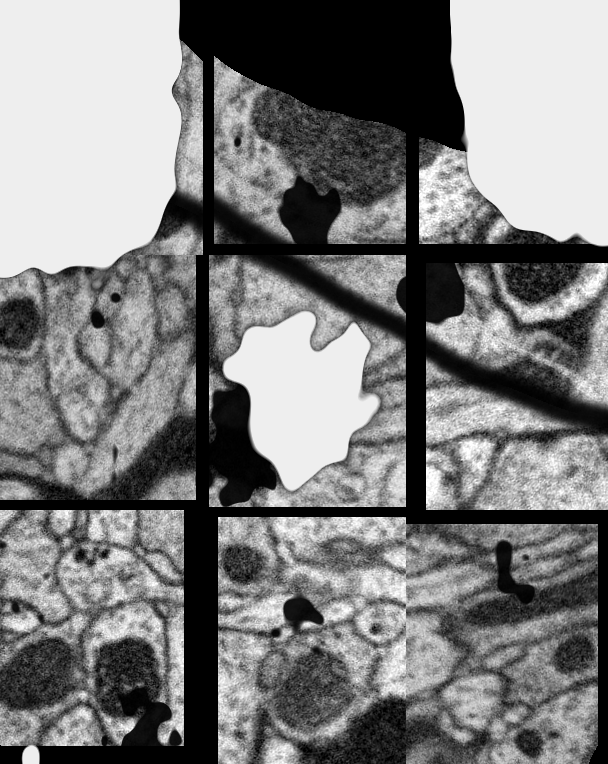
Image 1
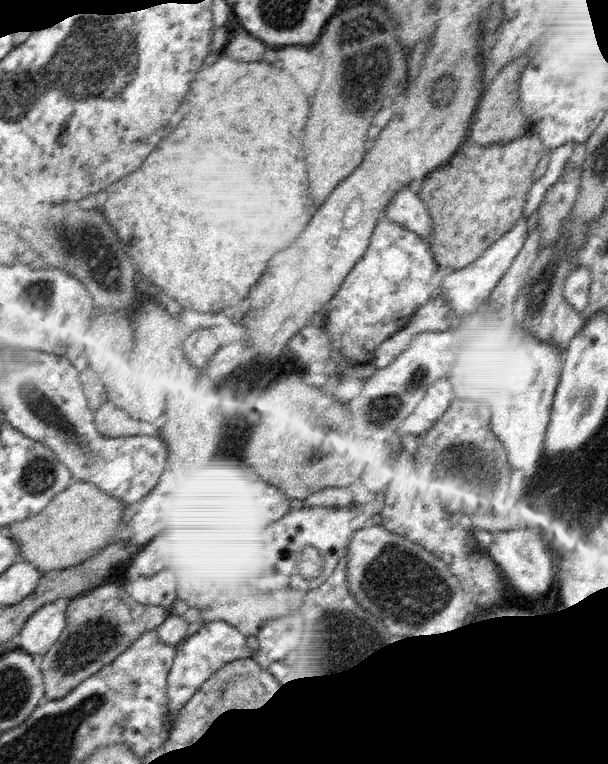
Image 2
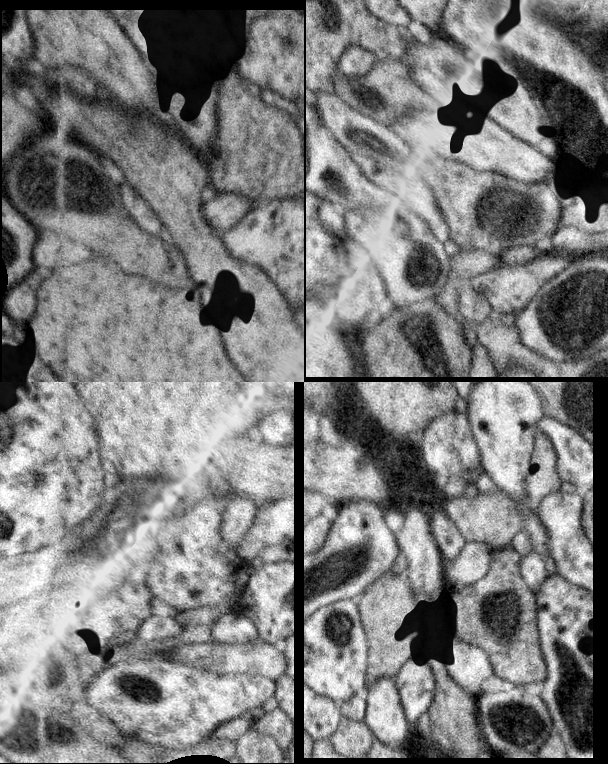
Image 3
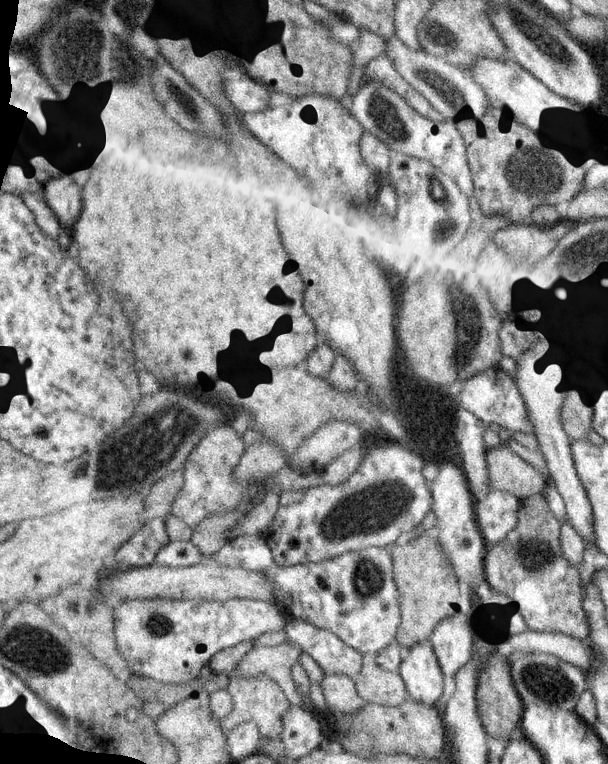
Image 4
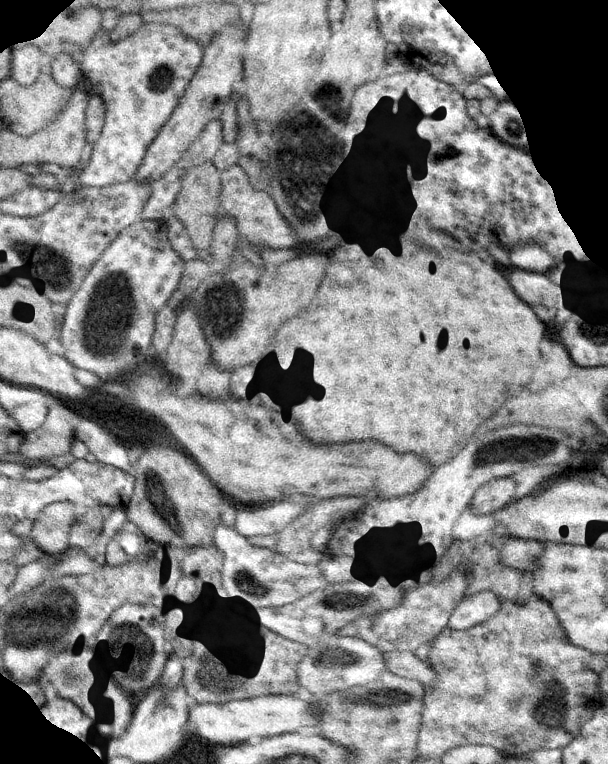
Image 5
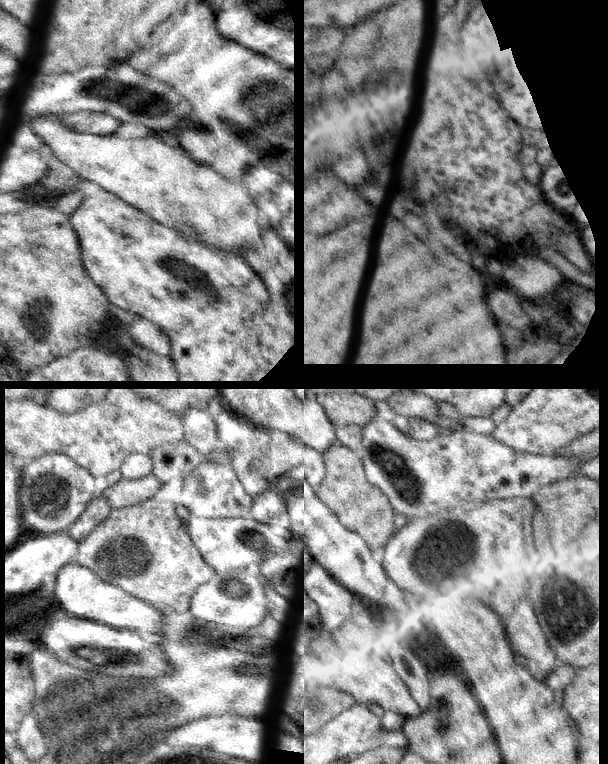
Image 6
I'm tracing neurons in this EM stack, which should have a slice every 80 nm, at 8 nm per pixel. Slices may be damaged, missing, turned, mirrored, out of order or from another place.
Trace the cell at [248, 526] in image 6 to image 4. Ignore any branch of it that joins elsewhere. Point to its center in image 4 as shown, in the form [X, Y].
[381, 110]

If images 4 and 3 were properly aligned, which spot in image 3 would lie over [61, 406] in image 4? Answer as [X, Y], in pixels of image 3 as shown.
[26, 501]

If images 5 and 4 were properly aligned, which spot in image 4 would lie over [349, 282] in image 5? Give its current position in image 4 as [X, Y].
[195, 354]

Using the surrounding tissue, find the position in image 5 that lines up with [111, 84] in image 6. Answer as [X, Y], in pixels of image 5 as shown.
[503, 440]

